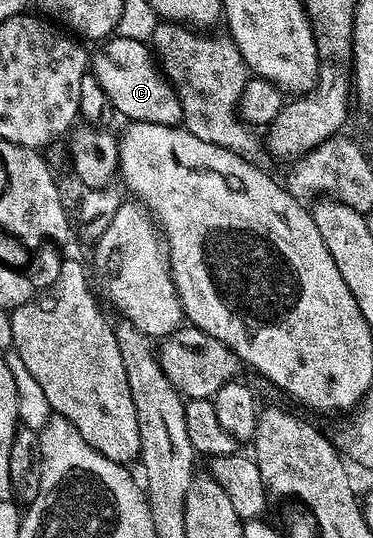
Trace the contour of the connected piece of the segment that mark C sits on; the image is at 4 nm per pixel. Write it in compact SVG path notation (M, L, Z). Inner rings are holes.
M114 36L102 47L98 55L93 55L92 74L99 81L115 111L119 110L130 122L176 127L183 125L184 108L178 93L162 73L147 43Z

